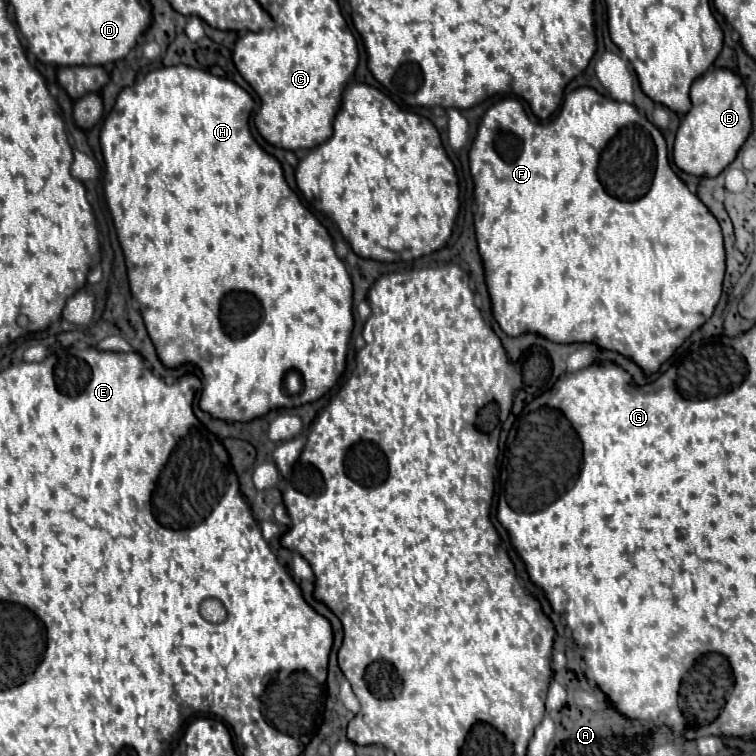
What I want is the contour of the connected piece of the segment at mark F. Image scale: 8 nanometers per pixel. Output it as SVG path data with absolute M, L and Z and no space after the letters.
M580 87L564 99L556 119L552 117L550 121L536 123L526 115L518 99L504 99L484 113L480 129L472 141L468 161L470 175L474 179L474 201L478 205L474 215L474 231L484 263L484 279L492 303L492 315L508 337L536 333L552 343L594 343L602 349L630 357L646 375L652 375L696 329L712 317L722 295L724 279L724 243L720 225L702 205L702 201L690 193L670 169L662 133L646 117L642 117L634 105L618 103L596 93L594 89Z

